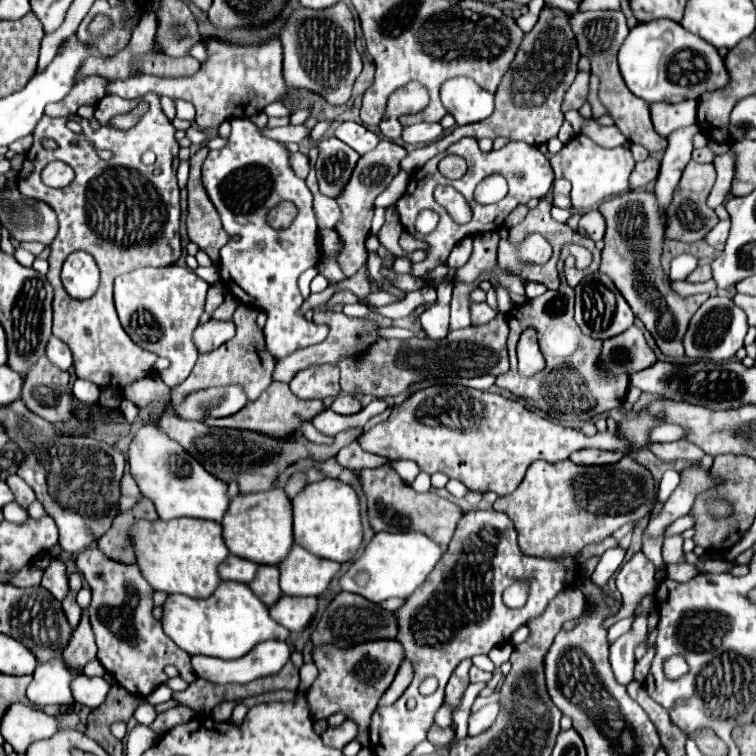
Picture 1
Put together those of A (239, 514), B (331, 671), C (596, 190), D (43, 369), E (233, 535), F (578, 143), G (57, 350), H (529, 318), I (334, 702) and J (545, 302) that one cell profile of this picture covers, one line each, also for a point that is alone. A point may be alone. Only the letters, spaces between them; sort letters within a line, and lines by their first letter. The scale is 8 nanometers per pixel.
A E
B I
C F
D
G
H J

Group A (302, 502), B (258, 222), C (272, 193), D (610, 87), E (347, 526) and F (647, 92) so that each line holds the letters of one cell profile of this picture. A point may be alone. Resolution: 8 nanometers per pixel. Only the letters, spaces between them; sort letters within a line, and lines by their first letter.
A E
B C
D
F

